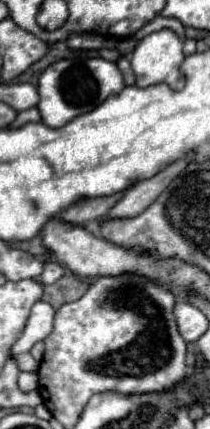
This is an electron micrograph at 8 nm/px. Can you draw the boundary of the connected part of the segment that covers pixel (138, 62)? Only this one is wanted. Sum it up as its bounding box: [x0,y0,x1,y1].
[131,28,183,90]

